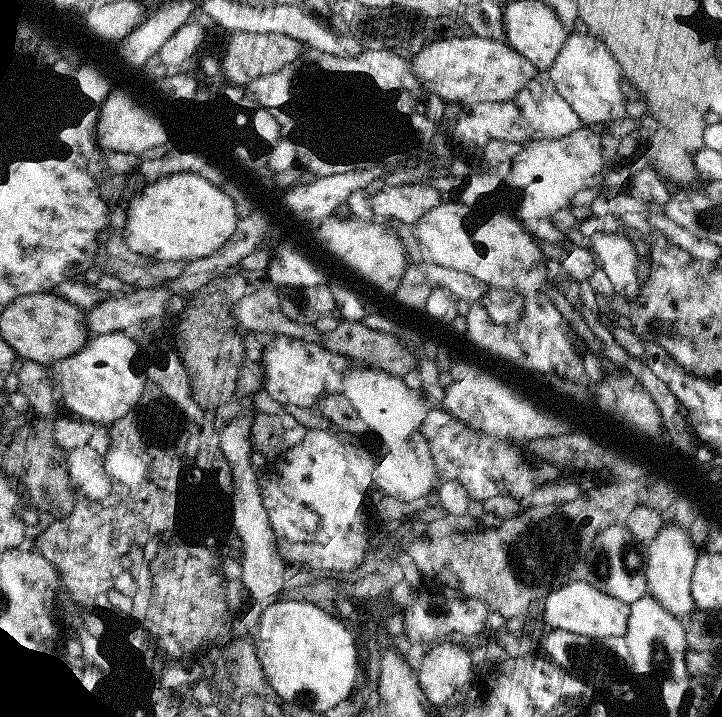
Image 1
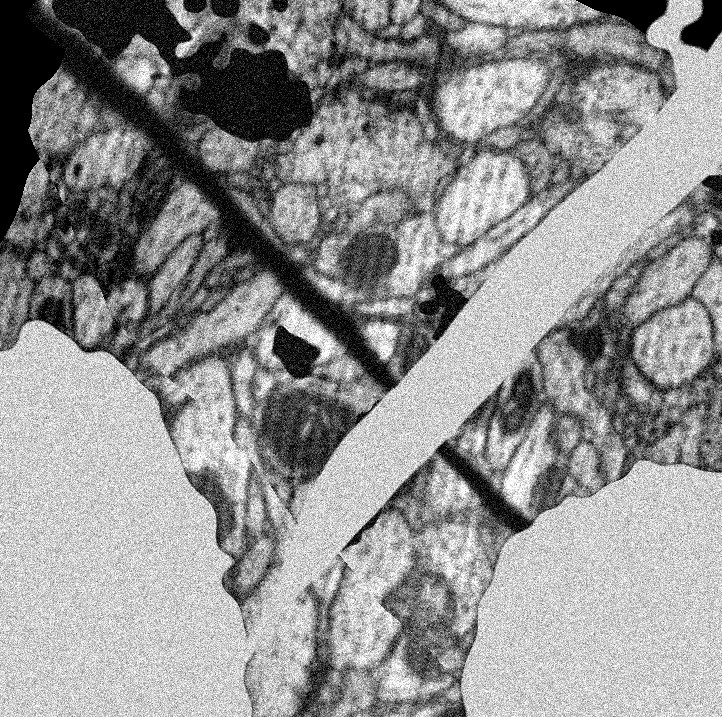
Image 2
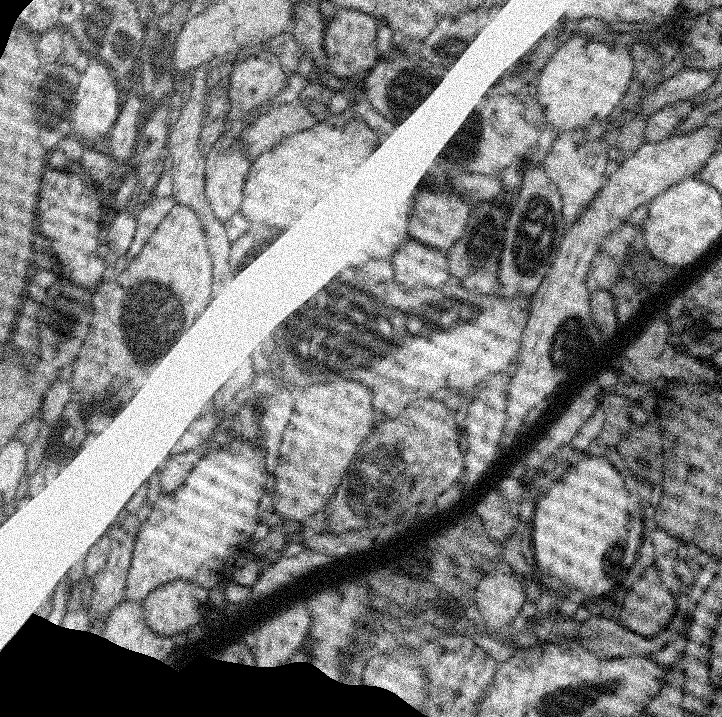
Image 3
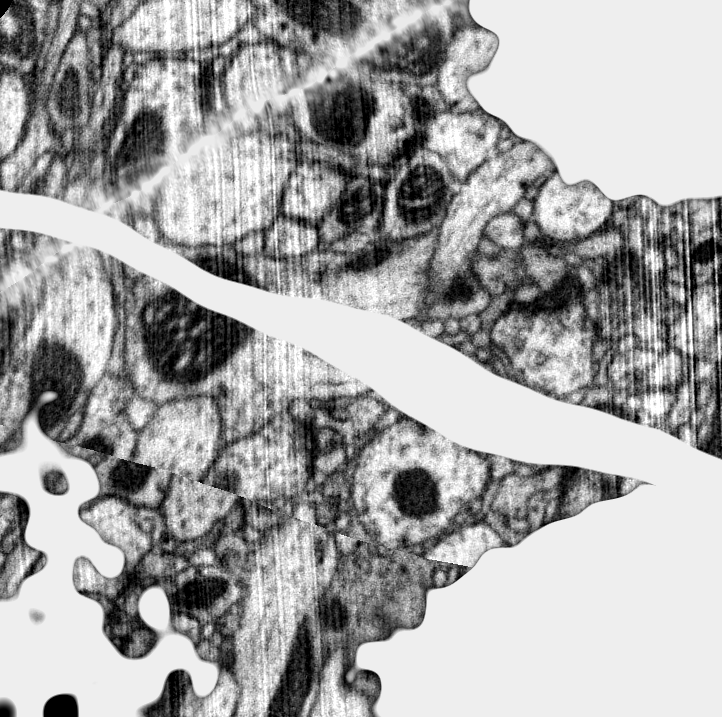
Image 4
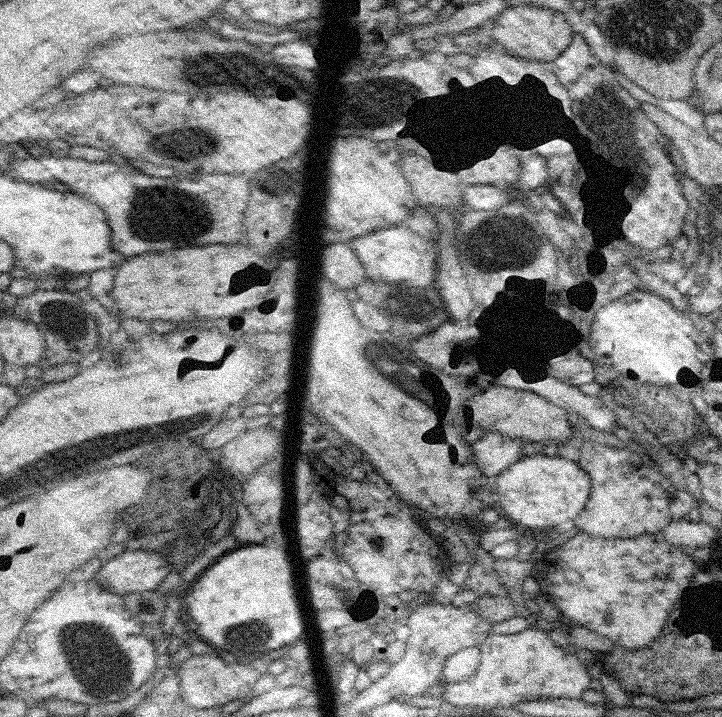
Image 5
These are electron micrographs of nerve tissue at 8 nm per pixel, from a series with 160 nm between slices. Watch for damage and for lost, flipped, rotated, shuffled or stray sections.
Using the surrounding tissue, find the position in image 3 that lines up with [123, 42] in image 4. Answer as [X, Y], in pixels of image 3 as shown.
[212, 36]

